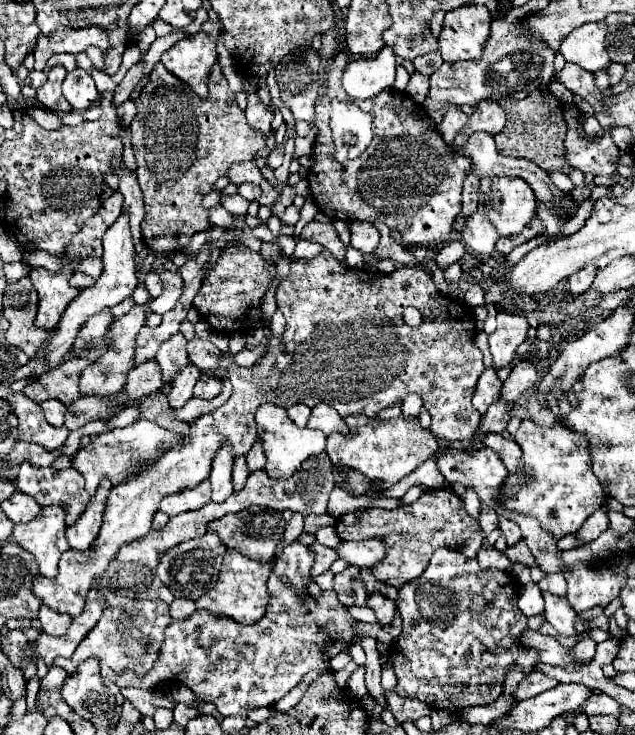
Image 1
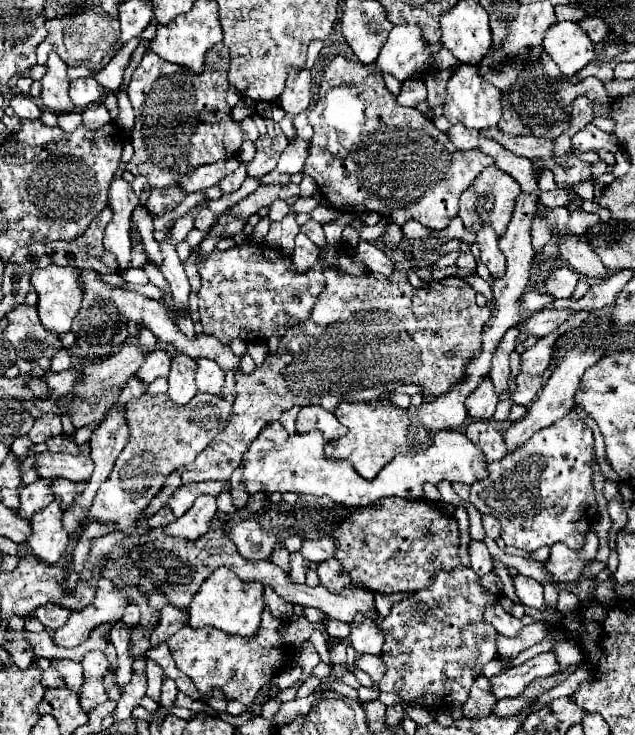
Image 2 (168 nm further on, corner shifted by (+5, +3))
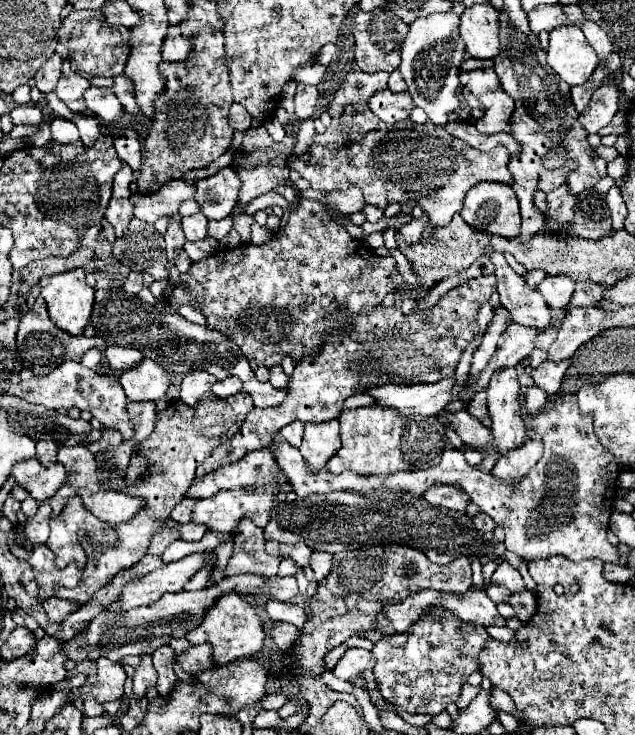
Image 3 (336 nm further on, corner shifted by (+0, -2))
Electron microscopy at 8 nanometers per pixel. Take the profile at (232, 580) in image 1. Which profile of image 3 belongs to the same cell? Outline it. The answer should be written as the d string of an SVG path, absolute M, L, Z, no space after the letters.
M223 595L207 613L203 623L193 629L187 635L187 641L191 645L201 645L201 643L209 643L213 647L213 663L215 665L227 665L235 659L247 657L247 655L257 655L263 647L263 639L265 639L265 631L263 631L263 621L257 615L257 607L249 601L245 601L247 597L243 595Z

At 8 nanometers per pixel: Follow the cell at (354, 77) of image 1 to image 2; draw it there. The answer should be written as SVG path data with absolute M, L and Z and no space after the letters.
M416 24L394 26L376 58L372 68L382 70L382 74L392 74L400 82L414 76L422 80L424 74L432 72L432 50L422 40L422 30Z

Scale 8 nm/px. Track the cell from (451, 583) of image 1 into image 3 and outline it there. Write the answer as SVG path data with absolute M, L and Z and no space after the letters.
M447 611L441 615L443 619L439 621L425 617L405 633L383 637L373 647L373 657L377 659L373 675L381 695L411 715L437 715L445 711L447 703L457 703L461 685L479 669L479 653L489 639L485 629L457 621Z

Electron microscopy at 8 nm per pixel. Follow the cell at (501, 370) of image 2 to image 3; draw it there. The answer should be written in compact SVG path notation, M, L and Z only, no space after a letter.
M515 367L501 369L493 375L489 389L487 389L487 407L489 407L489 417L493 421L491 433L493 433L493 453L483 453L483 465L479 467L485 473L491 473L493 465L501 457L501 453L517 449L525 443L525 433L527 427L521 419L521 401L519 401L519 381L517 381L517 371Z

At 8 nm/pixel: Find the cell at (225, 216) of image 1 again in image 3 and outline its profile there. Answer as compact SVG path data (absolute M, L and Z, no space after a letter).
M195 213L191 217L183 217L183 231L189 241L199 241L207 237L207 217Z

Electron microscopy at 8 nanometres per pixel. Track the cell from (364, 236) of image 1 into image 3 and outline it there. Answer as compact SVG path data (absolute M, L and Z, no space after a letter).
M421 217L421 219L413 219L409 225L401 227L401 235L405 237L407 243L417 243L421 239L421 233L425 231L425 227L429 227L429 219L427 217Z

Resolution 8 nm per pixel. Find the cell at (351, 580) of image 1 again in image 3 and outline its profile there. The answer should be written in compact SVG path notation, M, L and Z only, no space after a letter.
M313 551L313 557L311 557L309 567L313 569L317 581L325 579L325 575L331 571L331 565L333 563L331 563L331 555L329 553L325 553L325 551Z

